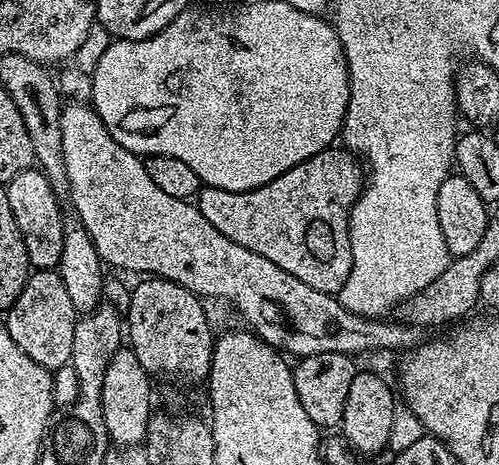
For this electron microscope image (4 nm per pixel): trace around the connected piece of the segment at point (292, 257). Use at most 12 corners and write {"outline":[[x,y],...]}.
{"outline":[[342,146],[259,188],[204,186],[229,241],[335,295],[365,171]]}

